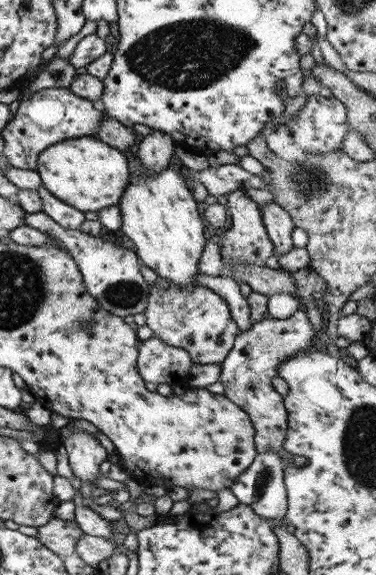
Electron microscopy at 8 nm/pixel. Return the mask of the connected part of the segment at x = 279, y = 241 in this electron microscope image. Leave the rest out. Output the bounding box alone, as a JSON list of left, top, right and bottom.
[259,201,294,256]

